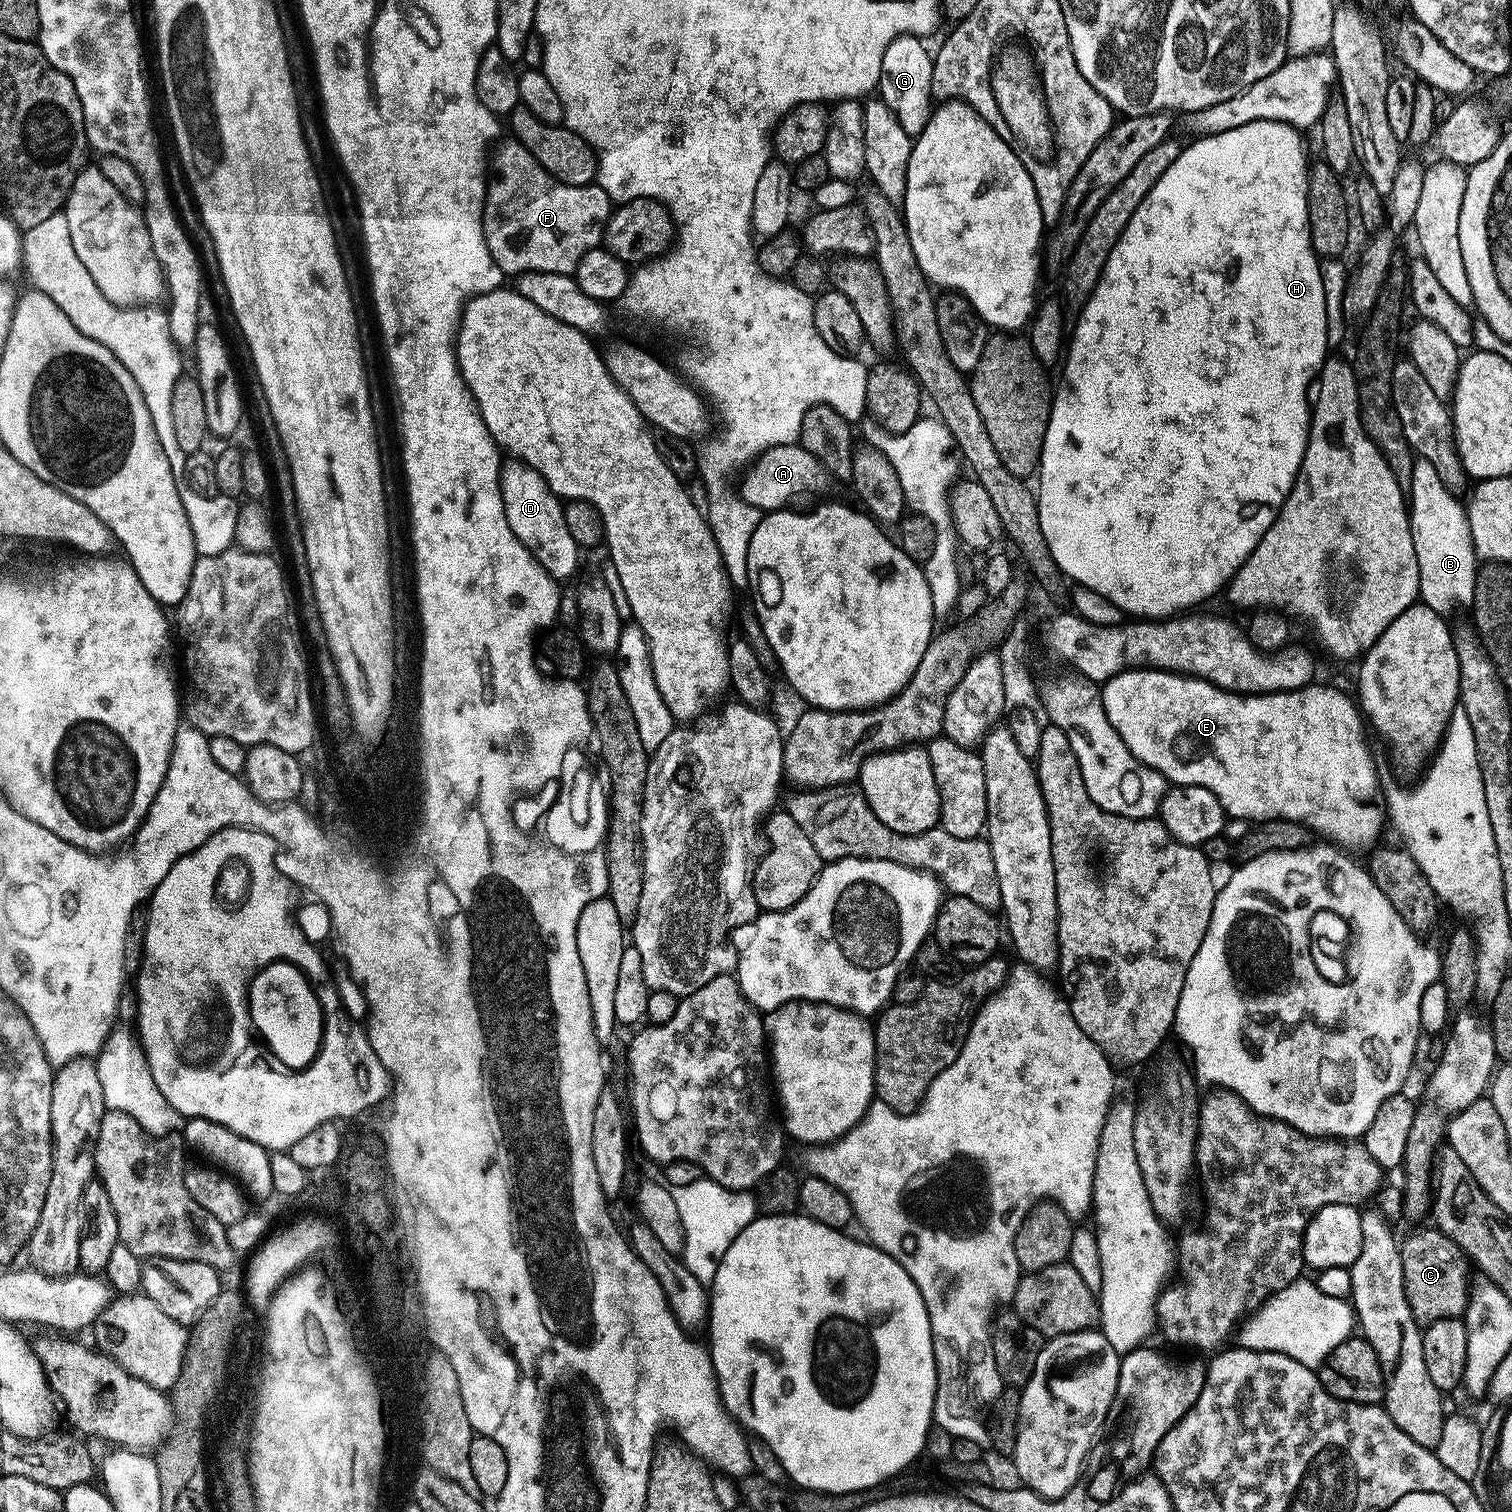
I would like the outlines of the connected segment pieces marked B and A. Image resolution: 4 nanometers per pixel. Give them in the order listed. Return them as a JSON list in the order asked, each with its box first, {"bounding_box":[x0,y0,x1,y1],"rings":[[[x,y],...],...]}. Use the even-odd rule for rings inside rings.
[{"bounding_box":[1407,458,1478,614],"rings":[[[1419,458],[1414,459],[1412,485],[1407,495],[1410,497],[1412,541],[1420,575],[1419,599],[1423,607],[1434,614],[1440,614],[1455,604],[1469,605],[1476,589],[1478,557],[1472,544],[1472,531],[1468,525],[1465,505],[1457,496],[1450,494],[1446,486],[1442,486],[1438,470],[1434,470],[1428,460]]]},{"bounding_box":[743,443,830,513],"rings":[[[799,443],[771,448],[748,471],[748,477],[744,480],[743,503],[752,505],[756,510],[764,508],[765,513],[787,509],[791,505],[788,503],[799,496],[820,496],[827,490],[830,481],[830,473],[822,467],[818,458],[801,448]]]}]

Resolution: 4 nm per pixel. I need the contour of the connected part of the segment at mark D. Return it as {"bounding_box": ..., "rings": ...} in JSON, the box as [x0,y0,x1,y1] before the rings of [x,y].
{"bounding_box":[500,458,582,582],"rings":[[[519,458],[508,459],[503,461],[500,470],[500,489],[504,499],[506,522],[510,522],[510,530],[514,530],[518,542],[522,542],[522,546],[526,546],[532,551],[532,556],[537,562],[558,582],[565,582],[564,580],[570,579],[575,574],[576,563],[579,562],[580,554],[582,554],[574,538],[570,536],[569,527],[566,526],[566,518],[564,517],[565,505],[562,503],[561,497],[553,494],[548,483],[542,478],[542,474],[538,474],[538,470],[524,463]]]}

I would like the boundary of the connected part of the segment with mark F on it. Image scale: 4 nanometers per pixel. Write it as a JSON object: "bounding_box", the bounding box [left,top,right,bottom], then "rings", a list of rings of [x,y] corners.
{"bounding_box":[484,138,614,276],"rings":[[[514,138],[507,139],[501,139],[495,145],[497,148],[492,156],[492,169],[490,166],[486,172],[484,237],[492,255],[492,263],[498,265],[504,274],[553,272],[572,276],[582,254],[601,247],[604,228],[614,211],[614,202],[608,197],[606,190],[600,188],[599,183],[570,186],[558,182],[550,173],[542,170],[542,166],[538,166],[534,154],[530,154],[526,146],[522,146]]]}

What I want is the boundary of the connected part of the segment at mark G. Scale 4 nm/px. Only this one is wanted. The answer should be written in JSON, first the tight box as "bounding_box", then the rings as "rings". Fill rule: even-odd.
{"bounding_box":[878,36,934,138],"rings":[[[899,36],[882,58],[882,74],[878,85],[879,99],[884,101],[900,123],[902,130],[913,138],[919,136],[934,111],[932,95],[932,62],[930,52],[924,49],[925,41],[918,36]],[[933,103],[933,104],[932,104]]]}

